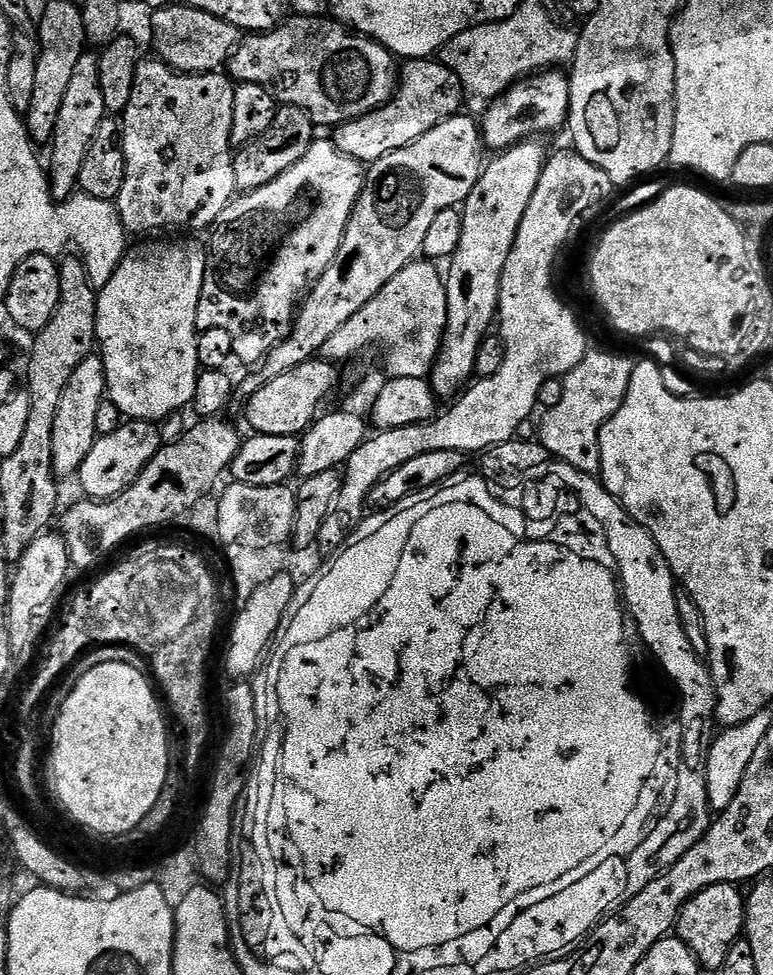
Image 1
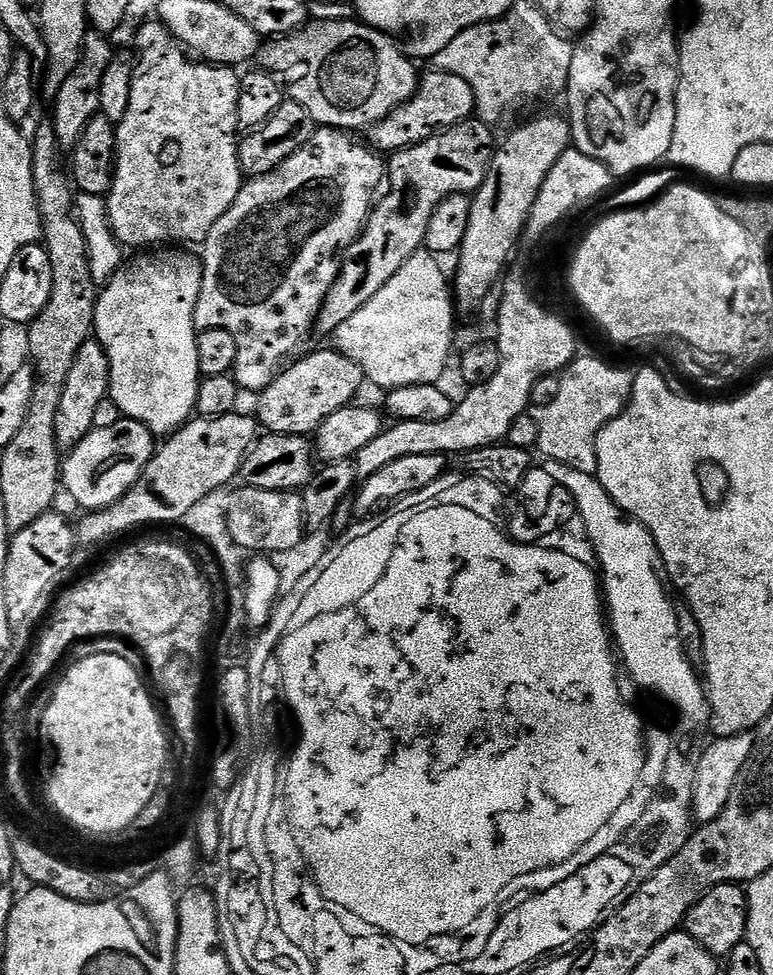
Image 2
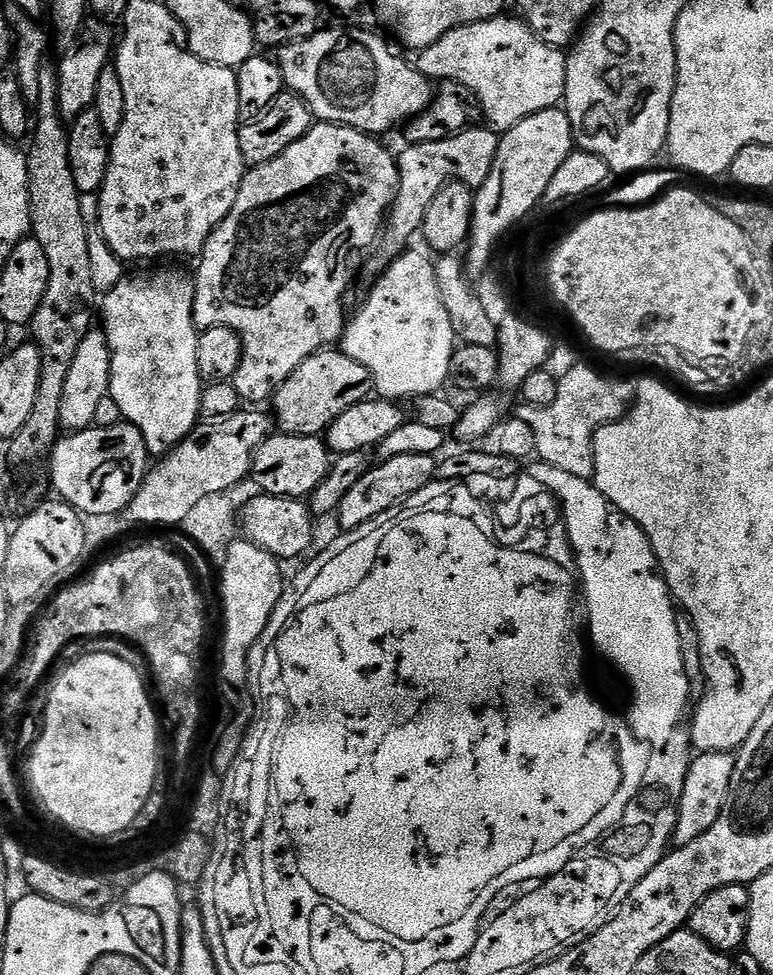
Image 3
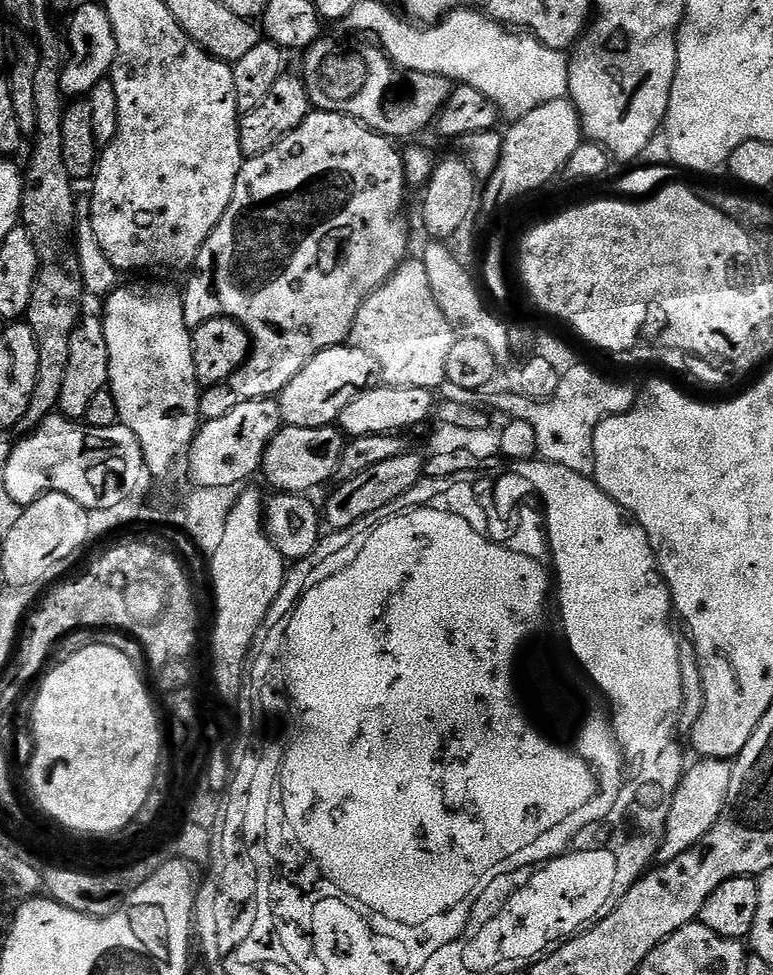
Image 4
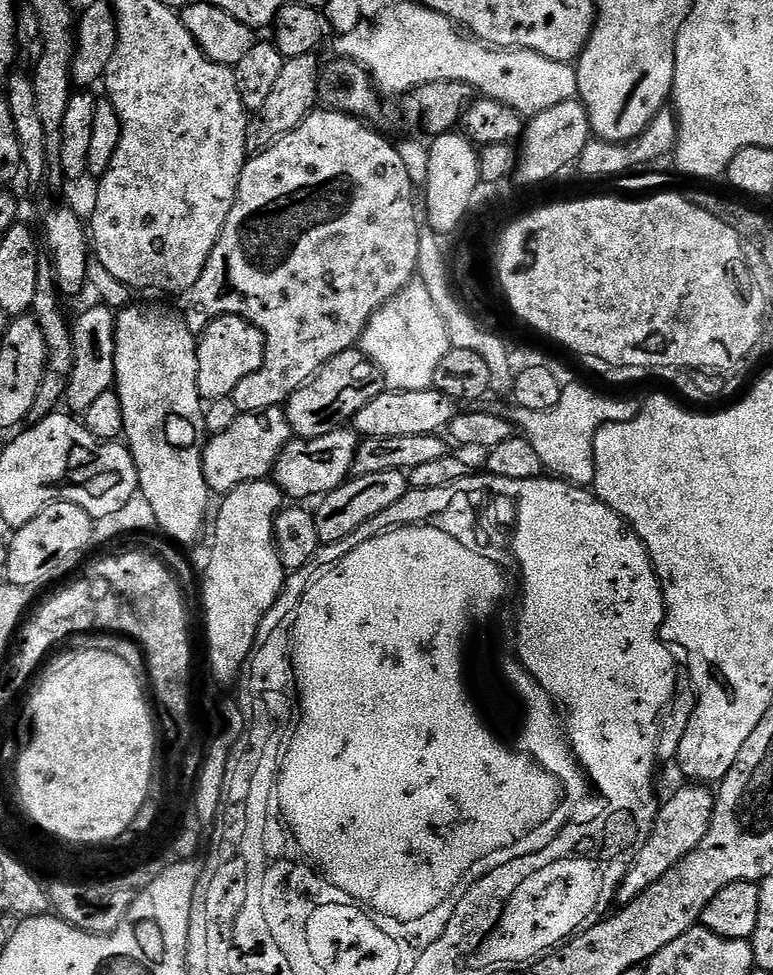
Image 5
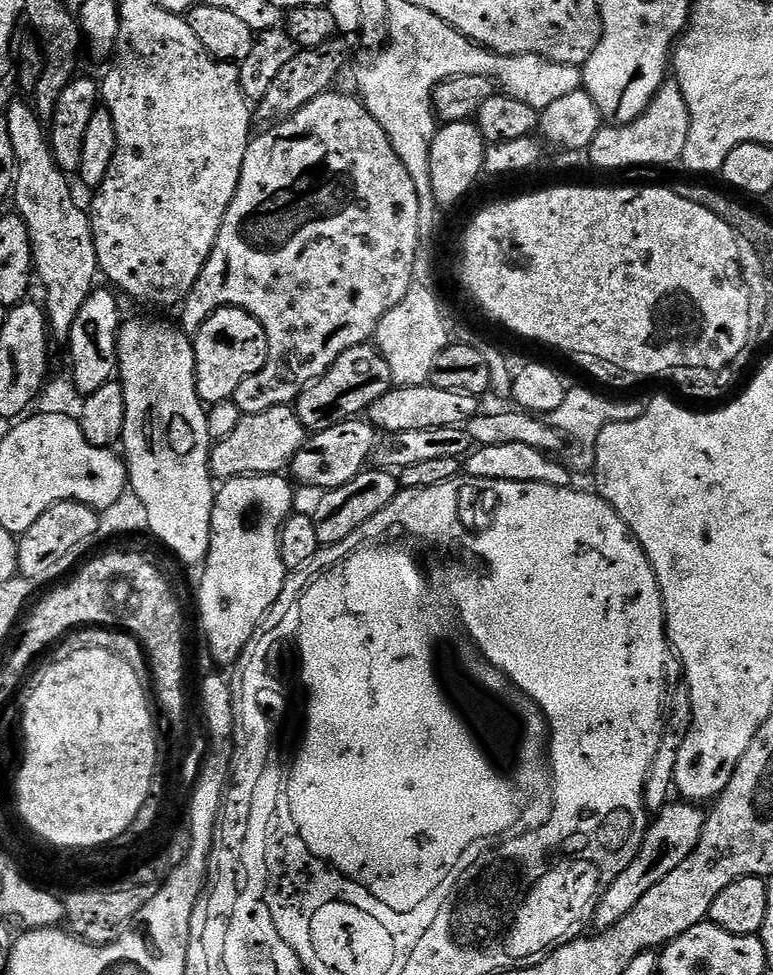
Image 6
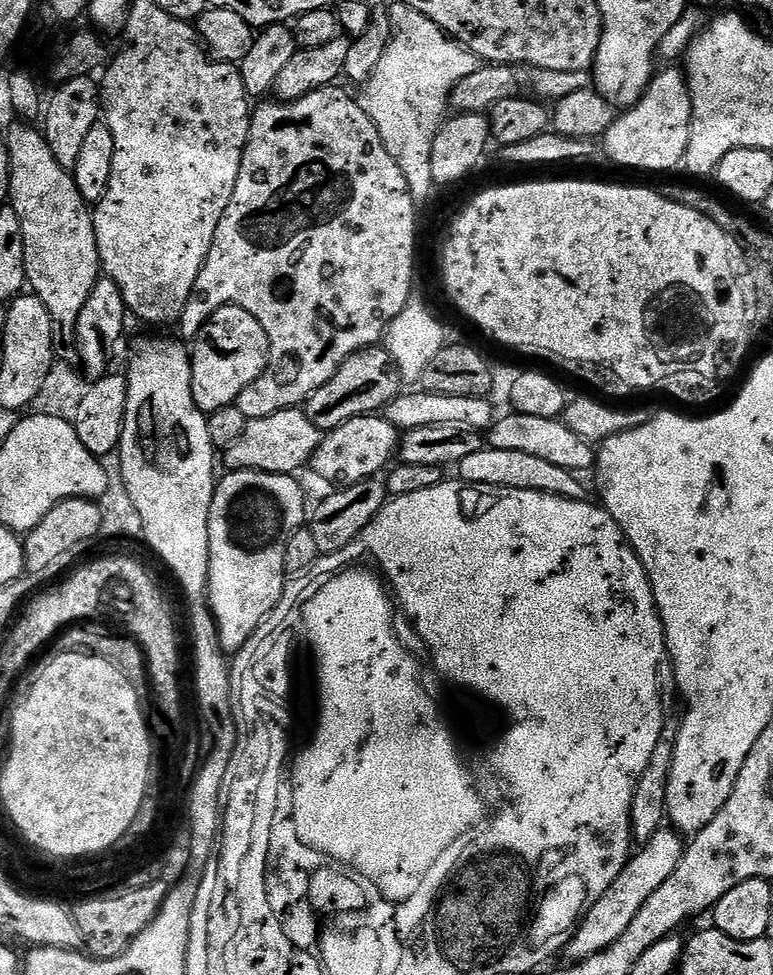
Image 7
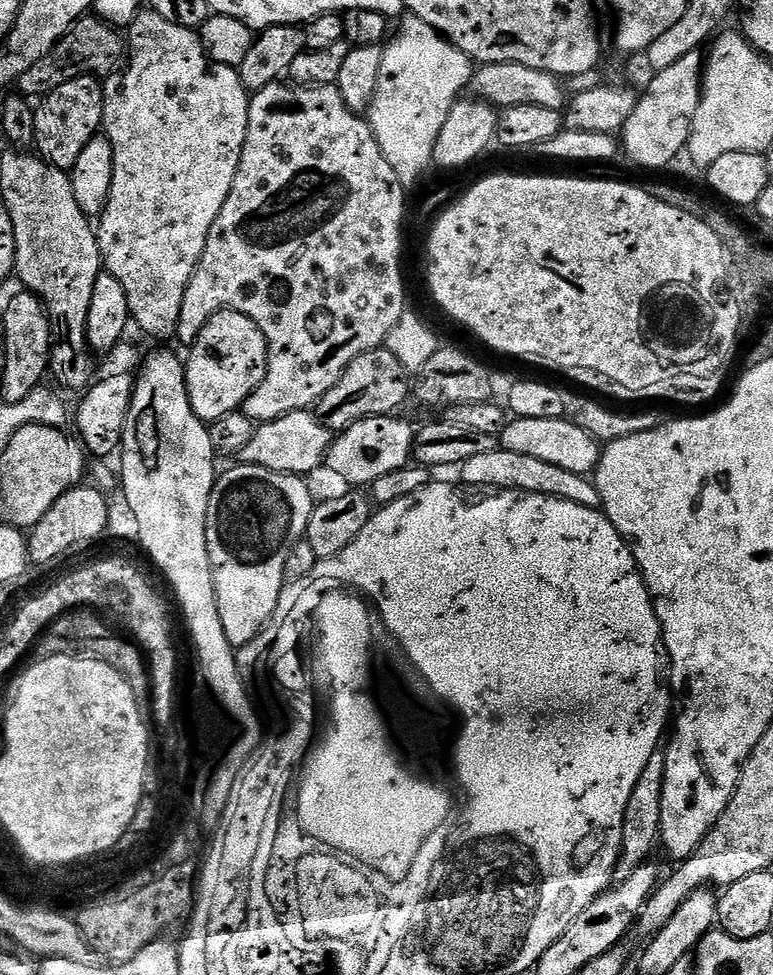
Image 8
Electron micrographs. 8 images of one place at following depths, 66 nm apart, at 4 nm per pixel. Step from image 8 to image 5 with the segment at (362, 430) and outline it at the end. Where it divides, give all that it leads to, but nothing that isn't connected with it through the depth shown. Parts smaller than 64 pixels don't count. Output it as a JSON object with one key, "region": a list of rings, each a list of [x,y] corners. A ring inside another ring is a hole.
{"region":[[[351,427],[335,428],[330,434],[322,434],[322,438],[301,440],[293,438],[276,459],[274,483],[285,497],[296,502],[308,502],[311,496],[323,498],[334,489],[339,488],[345,480],[352,476],[354,454],[358,450],[361,437]]]}

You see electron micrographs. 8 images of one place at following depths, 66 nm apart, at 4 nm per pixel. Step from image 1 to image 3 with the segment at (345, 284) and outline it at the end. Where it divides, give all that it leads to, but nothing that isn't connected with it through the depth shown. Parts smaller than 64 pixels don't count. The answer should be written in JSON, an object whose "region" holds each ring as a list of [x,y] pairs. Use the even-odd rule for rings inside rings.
{"region":[[[477,126],[462,130],[456,136],[442,138],[438,142],[408,144],[405,152],[399,153],[400,181],[396,187],[396,199],[392,201],[382,229],[382,239],[375,249],[376,257],[372,260],[372,268],[376,274],[384,272],[386,267],[413,243],[411,240],[415,236],[417,239],[424,226],[426,210],[430,210],[430,202],[438,198],[438,194],[450,181],[466,184],[473,190],[480,188],[482,182],[486,182],[494,166],[499,145],[500,136],[491,127]]]}

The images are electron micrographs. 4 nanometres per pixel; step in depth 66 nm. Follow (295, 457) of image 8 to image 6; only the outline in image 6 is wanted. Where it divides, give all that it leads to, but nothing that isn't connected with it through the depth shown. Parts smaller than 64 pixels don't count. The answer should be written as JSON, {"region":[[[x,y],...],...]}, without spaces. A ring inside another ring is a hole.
{"region":[[[292,406],[271,408],[262,414],[241,415],[230,438],[215,441],[210,453],[212,475],[217,481],[233,480],[236,476],[275,476],[283,473],[302,450],[306,429]]]}

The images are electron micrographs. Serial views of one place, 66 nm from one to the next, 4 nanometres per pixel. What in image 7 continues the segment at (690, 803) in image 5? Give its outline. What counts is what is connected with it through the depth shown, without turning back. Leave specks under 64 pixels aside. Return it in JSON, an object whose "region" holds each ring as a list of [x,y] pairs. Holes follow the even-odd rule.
{"region":[[[660,826],[650,839],[646,840],[629,857],[627,866],[616,873],[615,880],[600,892],[581,915],[575,932],[571,935],[571,950],[575,959],[584,959],[608,948],[628,929],[629,923],[637,916],[638,909],[646,898],[662,884],[677,868],[684,855],[685,845],[681,835],[670,826]]]}

